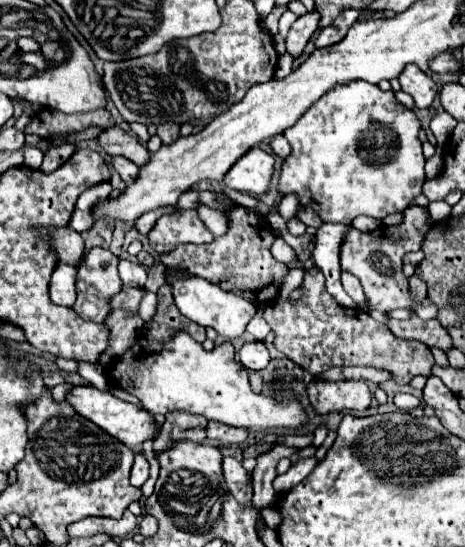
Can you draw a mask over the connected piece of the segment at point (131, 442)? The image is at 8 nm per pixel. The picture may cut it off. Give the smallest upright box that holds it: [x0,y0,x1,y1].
[66,385,158,449]

